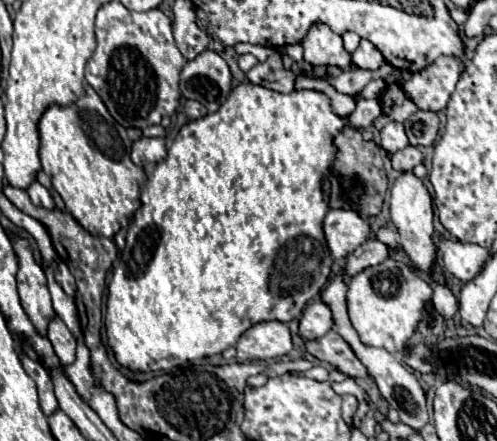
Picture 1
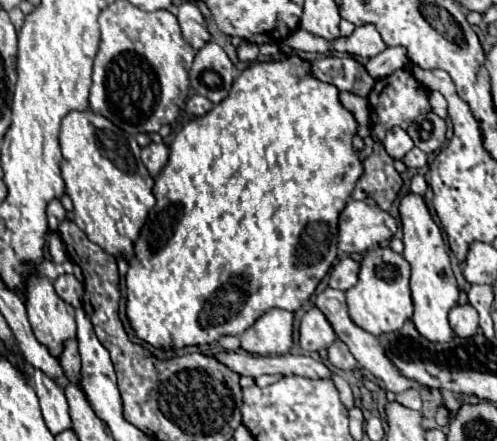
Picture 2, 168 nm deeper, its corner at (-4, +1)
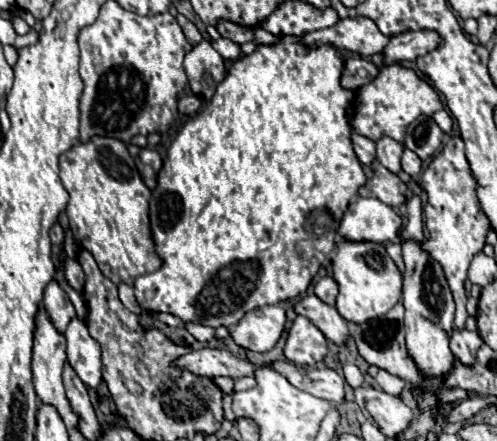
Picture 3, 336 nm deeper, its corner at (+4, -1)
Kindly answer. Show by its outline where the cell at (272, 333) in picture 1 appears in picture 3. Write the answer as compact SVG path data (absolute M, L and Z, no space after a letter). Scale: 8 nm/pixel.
M264 306L244 314L240 324L230 328L234 342L252 352L268 352L284 330L284 310L280 306Z

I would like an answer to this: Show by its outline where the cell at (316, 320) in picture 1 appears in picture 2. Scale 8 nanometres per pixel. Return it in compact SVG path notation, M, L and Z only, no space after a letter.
M314 306L302 316L300 346L308 352L320 352L336 340L336 334L326 316Z

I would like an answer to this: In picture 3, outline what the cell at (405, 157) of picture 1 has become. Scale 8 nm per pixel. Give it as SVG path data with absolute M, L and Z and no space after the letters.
M408 148L402 154L402 170L408 172L410 176L420 174L420 170L422 170L422 160L412 150L408 150Z

